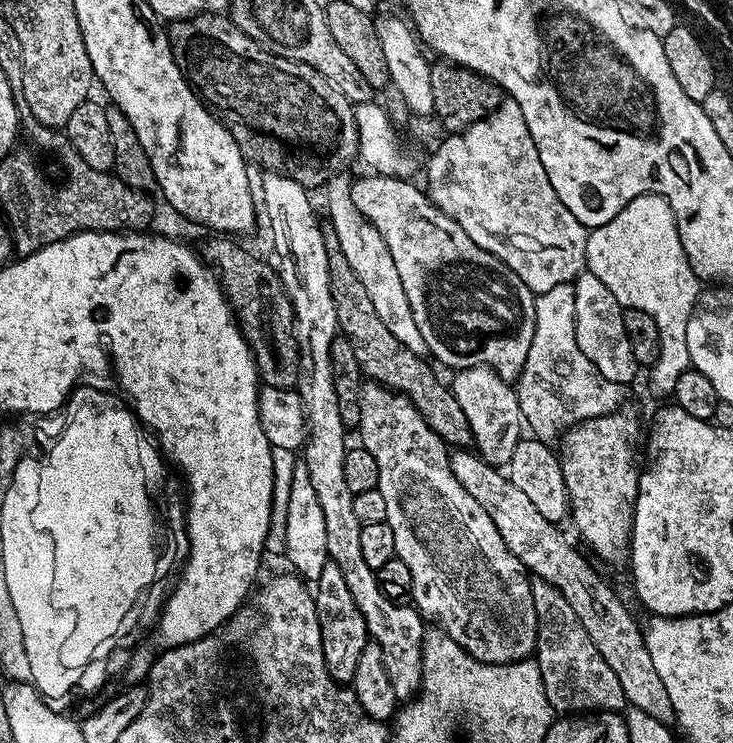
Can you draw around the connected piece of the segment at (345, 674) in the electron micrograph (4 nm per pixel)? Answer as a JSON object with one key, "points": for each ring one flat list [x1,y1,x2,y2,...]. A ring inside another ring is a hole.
{"points":[[331,562,322,570,322,576,315,580,314,595,326,670,337,684,351,685,354,670,358,670,358,658,370,642,368,627,362,618,362,610,358,610,354,602,354,594,350,594,346,586,346,578,342,578,342,570,338,570,338,566]]}

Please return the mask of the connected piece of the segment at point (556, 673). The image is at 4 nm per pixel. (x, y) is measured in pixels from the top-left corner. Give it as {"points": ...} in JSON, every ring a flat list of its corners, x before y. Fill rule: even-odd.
{"points":[[532,580,534,614,538,618,538,638,534,659,542,674,544,699,560,714,620,712,626,701,618,677,598,654,598,646,590,642,590,634,578,622,574,606,562,598,560,591,544,580]]}

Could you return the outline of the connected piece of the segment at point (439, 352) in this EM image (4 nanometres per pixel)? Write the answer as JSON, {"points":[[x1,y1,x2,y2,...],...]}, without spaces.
{"points":[[377,174,366,175,368,176,362,177,360,181,357,179,353,183,352,201,354,206,358,206,360,213,380,231,386,246,390,246,390,255,394,258,394,266,398,266,398,278,402,278,402,287,406,290,406,299,410,301,414,322,418,322,418,330,422,333,422,338,426,338,429,353,433,357,436,355,446,367,452,368,451,370,482,366,495,370,498,378,509,382,516,382,516,379,519,381,526,366,526,354,530,354,530,342,534,342,534,330,536,329,536,296,528,289,526,282,522,282,522,278,518,278,518,274,514,274,514,270,510,270,510,266,506,266,501,260,494,258,494,254,482,250,482,246,478,246,478,242,474,242,474,238,470,238,470,234,466,234,466,230,462,230,462,226,458,226,458,222,454,222,454,218,442,214,442,210,438,210,438,206,434,206,429,200,428,193,423,187,415,188,411,179]]}

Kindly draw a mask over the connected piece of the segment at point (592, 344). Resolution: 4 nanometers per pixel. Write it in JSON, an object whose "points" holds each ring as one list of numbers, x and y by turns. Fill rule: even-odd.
{"points":[[583,271,572,284,574,292,574,334,578,342,578,350,590,358,590,362,610,382,621,386,636,376,638,365,634,358,634,350,630,340,626,338,624,326,624,307,610,294,610,289,596,277,593,272]]}

